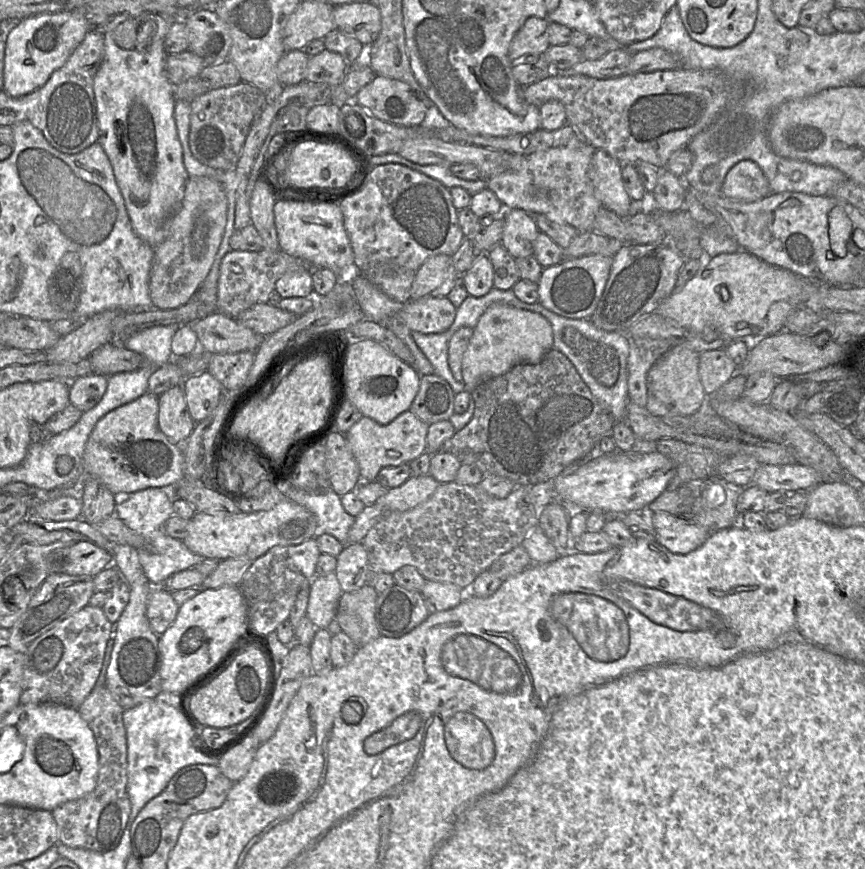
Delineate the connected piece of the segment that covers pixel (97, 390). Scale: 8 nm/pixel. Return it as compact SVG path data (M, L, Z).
M100 374L81 376L69 383L69 402L80 411L92 409L107 389L107 377Z

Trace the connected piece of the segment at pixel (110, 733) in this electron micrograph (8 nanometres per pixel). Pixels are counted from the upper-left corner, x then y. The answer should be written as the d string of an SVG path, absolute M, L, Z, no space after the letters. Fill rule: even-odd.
M96 685L78 711L93 731L99 770L95 789L86 796L67 801L52 810L58 827L59 842L73 848L100 853L115 849L123 836L131 813L127 792L127 737L123 722L124 709L106 685Z

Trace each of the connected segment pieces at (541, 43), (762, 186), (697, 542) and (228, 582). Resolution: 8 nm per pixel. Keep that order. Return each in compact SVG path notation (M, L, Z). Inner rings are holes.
M528 18L514 36L509 47L510 61L515 64L531 55L542 55L550 43L547 35L547 18Z
M753 160L737 162L727 172L721 188L722 195L745 201L759 200L769 193L769 181Z
M667 512L652 514L655 540L676 554L687 554L700 547L711 532Z
M249 557L228 558L219 562L217 568L208 575L202 589L217 589L223 586L238 586L254 560Z

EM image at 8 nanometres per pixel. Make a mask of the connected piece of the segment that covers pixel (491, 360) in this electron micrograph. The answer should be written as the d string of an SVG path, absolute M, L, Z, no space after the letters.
M494 303L480 317L462 358L465 390L472 392L481 382L505 374L522 363L537 364L553 349L553 330L542 315L502 303Z

